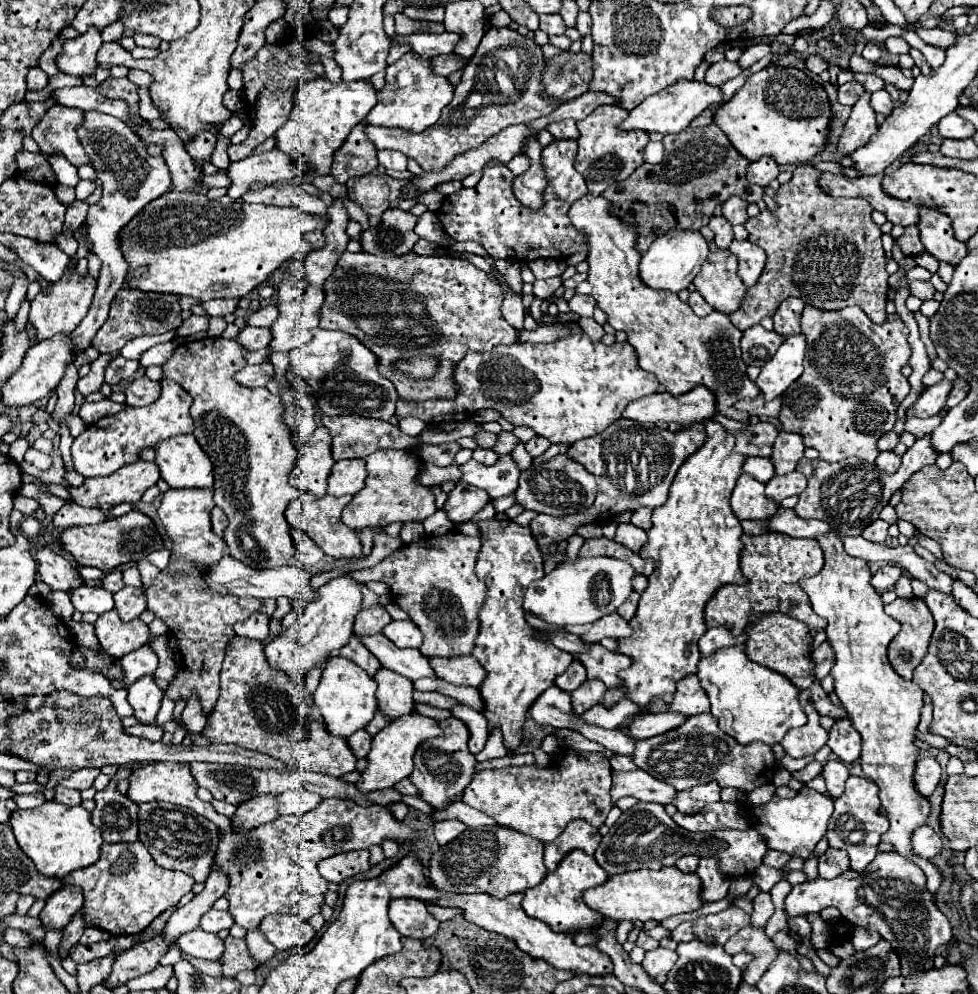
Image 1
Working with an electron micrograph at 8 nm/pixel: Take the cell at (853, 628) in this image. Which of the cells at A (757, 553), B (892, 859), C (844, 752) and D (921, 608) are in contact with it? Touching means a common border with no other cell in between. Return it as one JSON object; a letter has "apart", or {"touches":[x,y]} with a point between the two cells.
{"A":{"touches":[812,576]},"B":{"touches":[919,868]},"C":{"touches":[859,734]},"D":{"touches":[890,642]}}

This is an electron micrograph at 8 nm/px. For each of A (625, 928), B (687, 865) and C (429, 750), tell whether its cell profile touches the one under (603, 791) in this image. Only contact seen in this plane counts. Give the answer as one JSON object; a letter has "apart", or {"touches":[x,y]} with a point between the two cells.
{"A":"apart","B":"apart","C":{"touches":[467,785]}}

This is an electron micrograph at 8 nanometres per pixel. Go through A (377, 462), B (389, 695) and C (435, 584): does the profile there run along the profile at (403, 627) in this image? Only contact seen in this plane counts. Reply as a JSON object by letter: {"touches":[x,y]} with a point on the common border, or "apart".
{"A":"apart","B":"apart","C":{"touches":[419,630]}}

